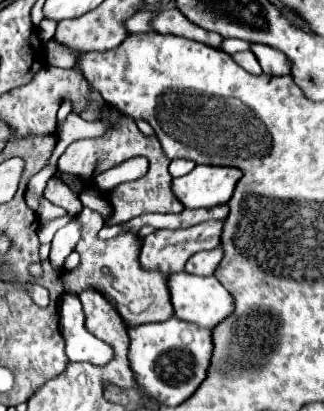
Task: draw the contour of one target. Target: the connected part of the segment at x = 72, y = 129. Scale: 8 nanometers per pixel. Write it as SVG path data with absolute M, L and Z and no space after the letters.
M70 113L66 123L60 127L60 141L56 143L54 149L58 149L58 153L62 153L72 141L102 135L104 129L106 129L106 125L102 121L92 121L90 123L90 121L84 121L82 117L78 117L76 113Z

